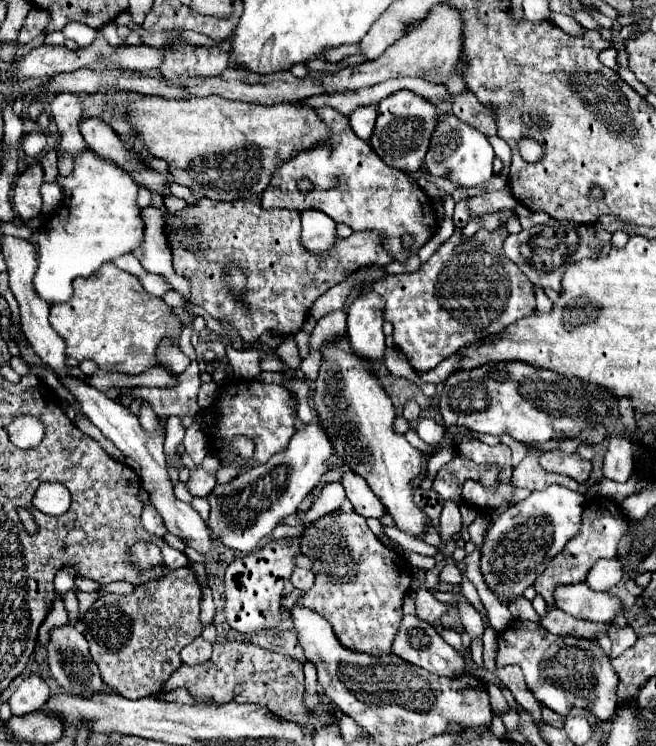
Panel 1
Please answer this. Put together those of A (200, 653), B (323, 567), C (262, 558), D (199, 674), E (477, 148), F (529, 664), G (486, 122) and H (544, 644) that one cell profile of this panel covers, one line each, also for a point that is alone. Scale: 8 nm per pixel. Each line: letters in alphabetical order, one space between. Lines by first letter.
A
B
C
D
E
F H
G

